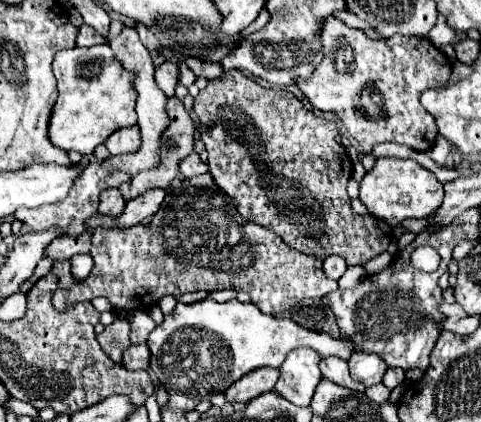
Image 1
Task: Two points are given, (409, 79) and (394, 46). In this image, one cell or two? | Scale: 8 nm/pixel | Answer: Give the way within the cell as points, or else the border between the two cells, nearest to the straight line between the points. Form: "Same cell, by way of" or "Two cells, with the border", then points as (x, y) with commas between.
Same cell, by way of (409, 61)

